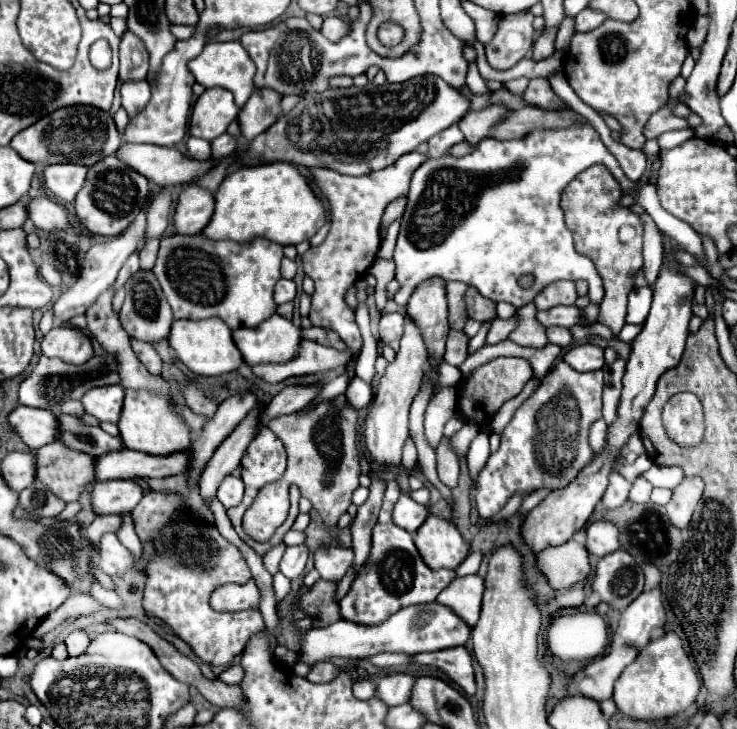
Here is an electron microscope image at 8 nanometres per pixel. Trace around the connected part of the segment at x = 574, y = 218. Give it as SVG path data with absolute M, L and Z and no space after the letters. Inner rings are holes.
M596 164L578 174L562 190L560 200L560 206L566 214L566 224L574 232L576 252L588 256L604 280L606 294L600 304L598 322L606 324L612 330L614 340L618 340L618 334L626 324L624 320L626 298L634 288L632 274L636 274L642 268L642 234L644 234L640 216L634 214L630 208L622 206L620 198L622 188L618 188L618 182L610 174L610 170L602 164Z

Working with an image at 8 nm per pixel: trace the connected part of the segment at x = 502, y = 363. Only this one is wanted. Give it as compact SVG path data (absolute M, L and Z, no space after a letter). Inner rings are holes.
M494 358L488 364L478 366L472 370L472 374L464 380L462 388L456 388L456 412L468 422L483 427L494 418L494 414L500 410L500 406L518 396L524 388L524 384L532 378L532 368L524 358Z

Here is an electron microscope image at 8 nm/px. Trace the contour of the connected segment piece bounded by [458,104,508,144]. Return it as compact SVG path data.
M494 104L494 106L480 110L480 112L468 112L466 116L462 116L462 120L458 120L458 126L460 126L466 142L478 144L480 140L488 138L490 126L496 124L504 116L504 112L508 112L508 110Z

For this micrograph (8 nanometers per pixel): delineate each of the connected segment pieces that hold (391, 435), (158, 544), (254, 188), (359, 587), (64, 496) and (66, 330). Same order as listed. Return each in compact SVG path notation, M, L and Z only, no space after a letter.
M406 316L404 336L400 340L400 350L396 352L394 362L388 364L384 376L380 378L378 396L372 402L372 408L370 408L366 422L364 422L364 446L366 446L370 460L374 464L380 464L386 468L400 466L402 448L410 436L408 412L410 412L410 404L412 404L414 396L420 390L424 366L426 366L426 344L422 344L422 334L418 332L416 324L410 320L410 316Z
M146 494L132 512L136 534L142 538L148 564L142 568L148 576L144 588L146 614L162 620L178 634L194 654L210 666L228 666L242 654L250 636L264 630L260 610L216 612L210 606L210 594L228 582L246 584L252 574L240 550L232 546L214 526L198 524L180 510L178 494Z
M272 162L272 164L258 164L258 166L244 166L230 176L224 178L216 198L216 210L210 220L210 224L204 228L202 234L206 234L212 240L236 240L236 242L250 242L256 236L268 238L272 242L278 242L282 246L286 244L300 244L304 240L310 240L320 226L326 222L326 208L322 198L318 198L308 184L308 178L292 164L286 162Z
M396 480L388 482L384 504L380 508L378 522L372 530L372 552L366 560L366 564L360 568L358 578L352 582L348 594L340 602L342 618L356 624L382 624L386 618L390 618L400 608L422 604L422 602L434 602L436 596L456 578L454 570L432 570L424 564L420 558L412 534L398 528L392 522L392 508L396 500L400 498L400 484Z
M46 444L36 452L36 480L62 502L78 500L80 492L94 482L94 456L62 444Z
M58 326L52 328L42 340L42 354L60 358L66 364L84 364L94 354L92 340L78 328Z

